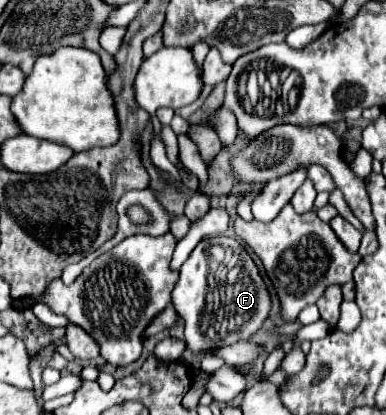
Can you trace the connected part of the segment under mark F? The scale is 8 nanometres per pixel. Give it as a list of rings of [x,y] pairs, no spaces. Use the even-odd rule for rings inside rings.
[[[218,236],[218,242],[214,242],[214,246],[210,246],[210,244],[208,244],[208,240],[202,240],[202,242],[200,242],[200,244],[192,250],[190,258],[188,258],[188,260],[182,264],[182,268],[180,268],[180,280],[178,280],[178,284],[174,286],[174,290],[172,290],[172,304],[174,304],[176,312],[178,312],[178,316],[184,320],[184,336],[186,336],[186,346],[188,346],[188,348],[192,348],[194,352],[202,352],[202,350],[210,350],[210,348],[218,348],[218,346],[234,344],[234,342],[240,342],[240,340],[250,340],[250,338],[252,338],[252,336],[254,336],[254,334],[262,328],[262,324],[264,324],[264,320],[266,320],[266,314],[268,314],[268,310],[270,310],[270,300],[268,300],[266,284],[264,284],[262,276],[258,274],[256,264],[252,262],[250,254],[242,248],[242,244],[240,244],[236,238],[230,238],[230,236]],[[208,258],[210,258],[210,286],[208,286]],[[204,308],[206,308],[206,322],[204,322],[204,318],[202,318]]]

